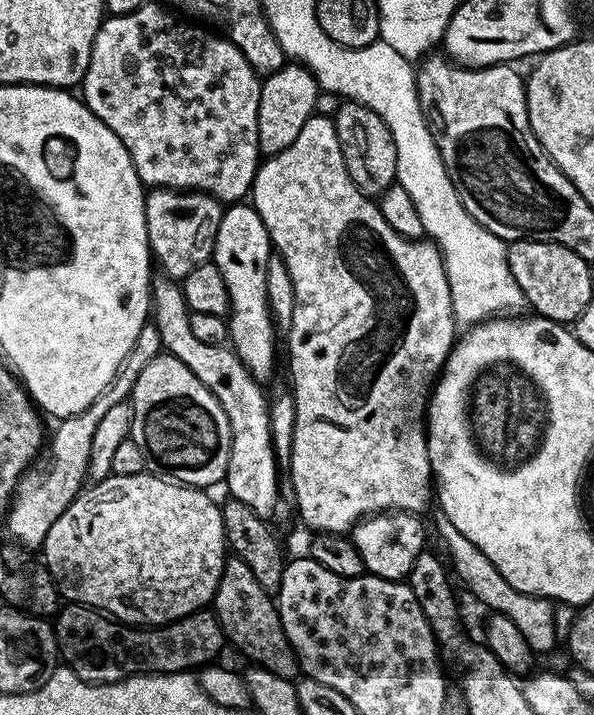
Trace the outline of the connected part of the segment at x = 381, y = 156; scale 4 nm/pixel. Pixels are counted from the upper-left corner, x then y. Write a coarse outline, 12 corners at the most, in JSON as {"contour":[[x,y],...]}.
{"contour":[[341,103],[334,119],[350,178],[365,196],[396,183],[394,138],[374,114]]}

